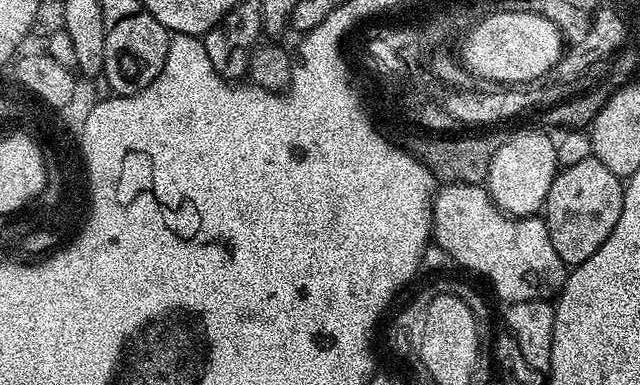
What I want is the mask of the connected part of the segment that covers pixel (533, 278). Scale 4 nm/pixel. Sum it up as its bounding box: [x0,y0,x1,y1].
[431,183,569,304]

